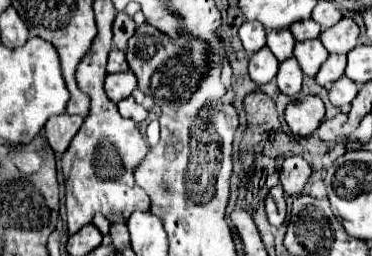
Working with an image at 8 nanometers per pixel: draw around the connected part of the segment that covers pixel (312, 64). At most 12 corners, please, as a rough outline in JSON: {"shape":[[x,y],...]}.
{"shape":[[316,40],[298,42],[294,56],[306,76],[316,76],[328,52]]}

